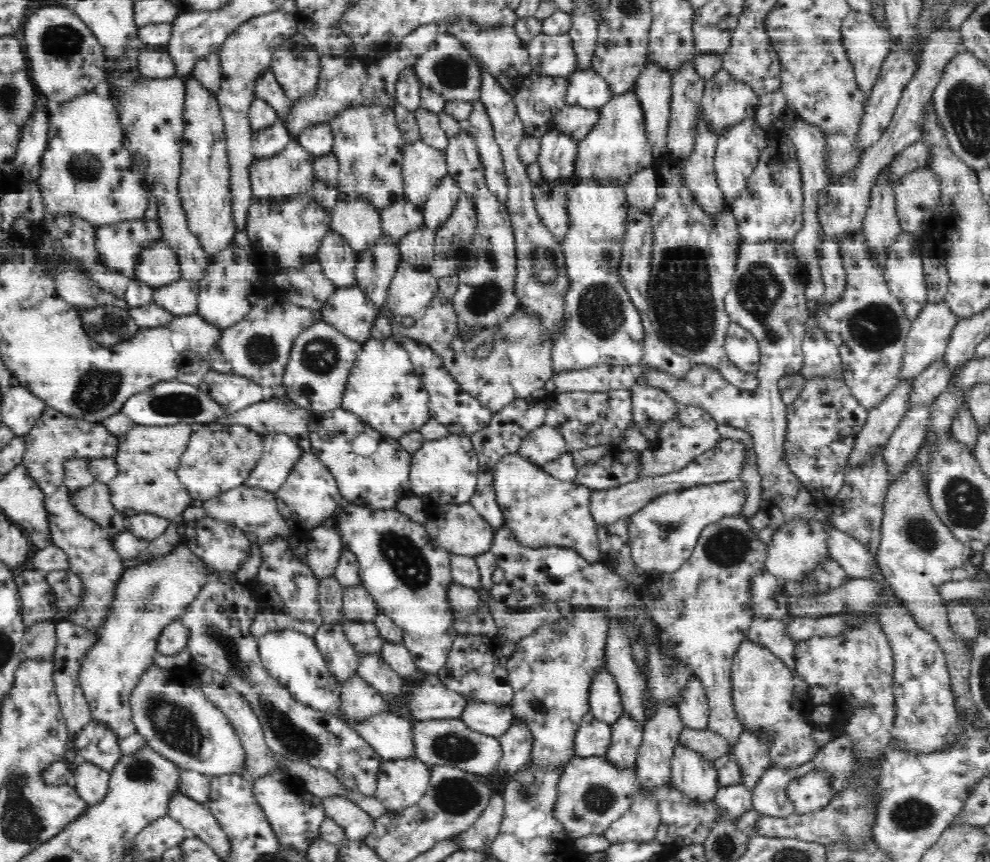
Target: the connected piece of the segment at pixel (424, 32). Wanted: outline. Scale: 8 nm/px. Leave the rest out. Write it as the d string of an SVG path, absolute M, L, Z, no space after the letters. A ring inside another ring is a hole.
M439 25L418 26L413 33L404 38L397 50L378 61L366 63L357 58L330 58L322 64L318 78L318 87L314 92L291 104L291 111L284 122L292 139L297 139L308 128L318 125L330 125L336 116L344 110L361 105L394 109L397 103L397 83L401 74L416 65L418 58L430 49L439 34Z

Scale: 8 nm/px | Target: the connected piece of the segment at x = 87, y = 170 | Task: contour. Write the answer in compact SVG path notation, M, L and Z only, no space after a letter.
M90 91L64 102L49 114L49 139L41 160L38 184L49 216L64 214L82 218L96 228L118 222L140 220L148 208L151 193L135 160L127 152L119 115L111 98Z

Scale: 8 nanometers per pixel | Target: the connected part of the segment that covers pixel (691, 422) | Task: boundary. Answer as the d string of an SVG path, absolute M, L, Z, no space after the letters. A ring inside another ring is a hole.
M675 404L676 414L658 432L658 441L652 444L652 448L644 450L640 454L639 478L650 478L650 476L666 476L672 472L682 470L689 461L696 456L710 450L718 444L720 433L718 423L712 415L694 405Z

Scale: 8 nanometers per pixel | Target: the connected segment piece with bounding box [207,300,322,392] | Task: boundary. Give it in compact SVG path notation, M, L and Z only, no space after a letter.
M288 300L287 304L278 306L254 306L241 322L221 332L218 342L207 354L211 370L213 373L249 378L270 392L283 384L282 374L285 374L296 337L321 319L321 311L302 308Z

